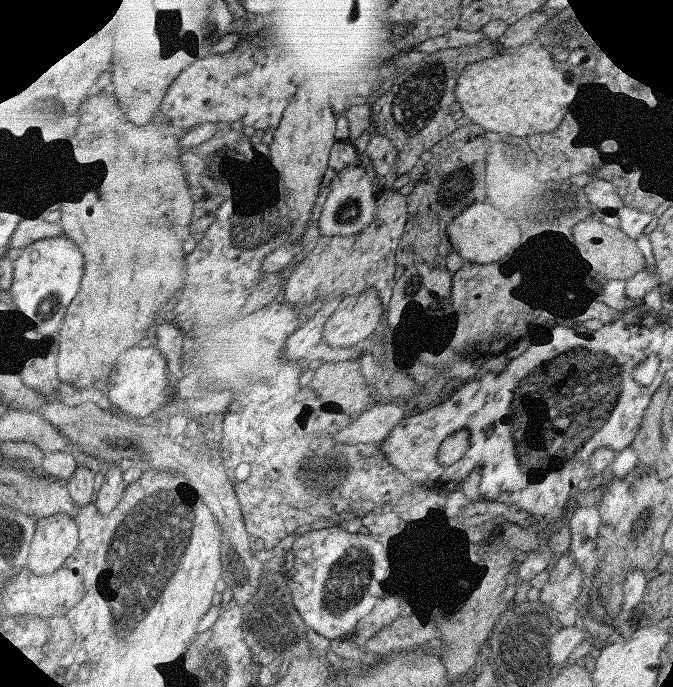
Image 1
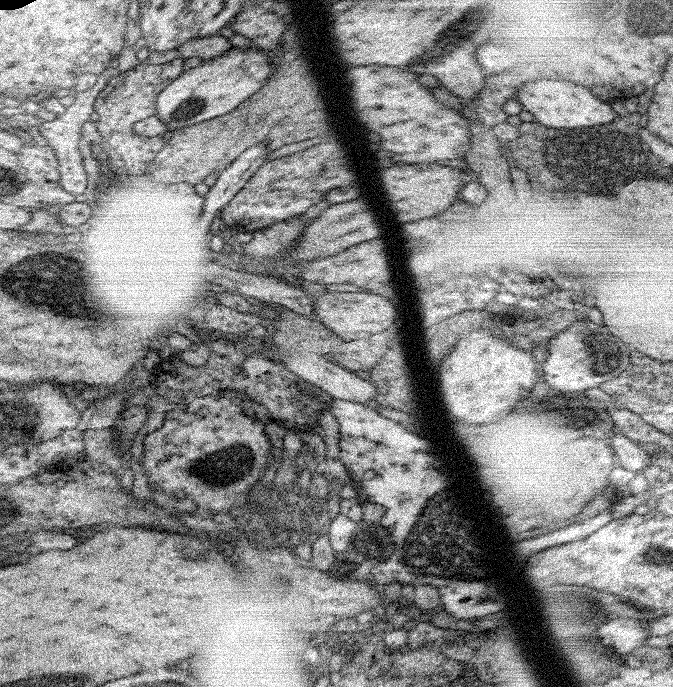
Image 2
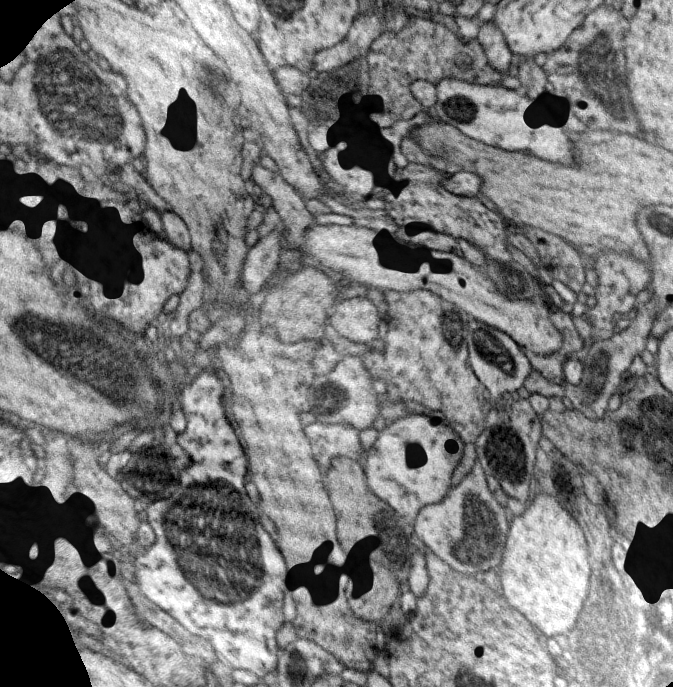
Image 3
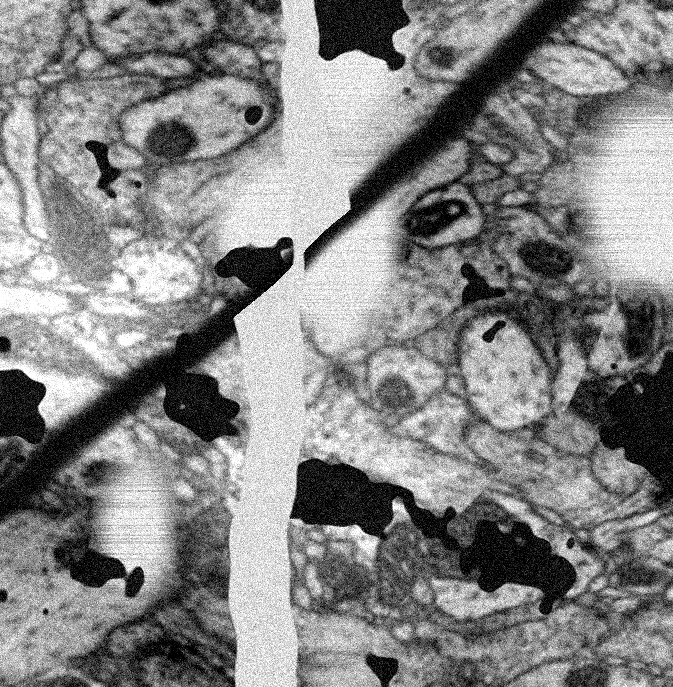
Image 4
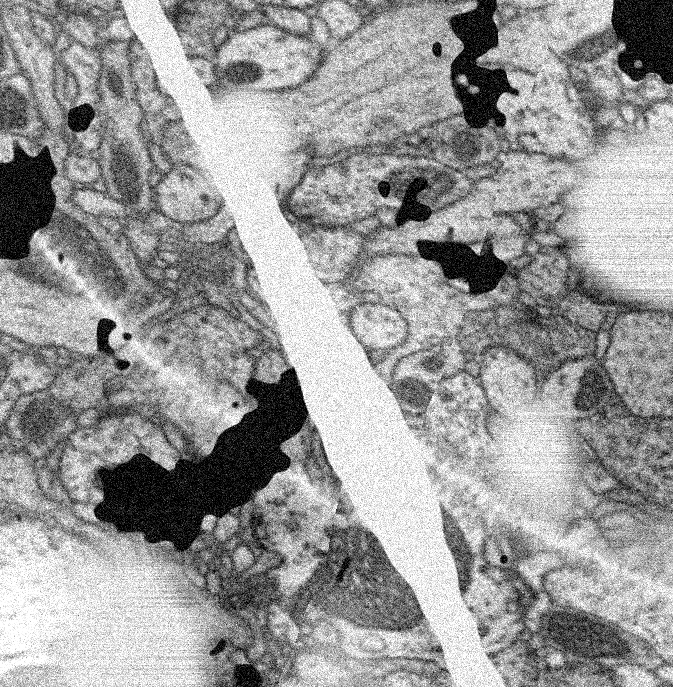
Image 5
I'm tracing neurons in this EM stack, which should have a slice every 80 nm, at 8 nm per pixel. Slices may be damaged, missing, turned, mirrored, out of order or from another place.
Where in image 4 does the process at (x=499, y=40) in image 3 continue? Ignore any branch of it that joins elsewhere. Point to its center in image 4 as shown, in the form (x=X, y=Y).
(x=159, y=64)

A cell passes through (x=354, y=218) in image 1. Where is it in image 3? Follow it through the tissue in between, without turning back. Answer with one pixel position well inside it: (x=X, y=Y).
(x=501, y=365)

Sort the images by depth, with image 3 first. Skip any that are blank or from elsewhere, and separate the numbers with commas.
3, 4, 2, 5, 1

